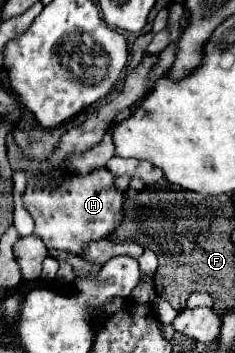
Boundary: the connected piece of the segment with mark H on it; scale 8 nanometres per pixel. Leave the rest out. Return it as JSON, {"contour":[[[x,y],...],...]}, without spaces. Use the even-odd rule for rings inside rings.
{"contour":[[[93,169],[87,175],[69,175],[61,183],[53,177],[35,177],[25,187],[23,205],[35,221],[35,235],[43,239],[47,249],[69,251],[83,255],[83,247],[91,241],[107,239],[123,221],[123,204],[127,199],[123,193],[115,193],[115,175],[107,169]],[[57,193],[57,195],[51,195]],[[67,229],[67,231],[63,231]],[[89,229],[89,231],[81,231]]]}

